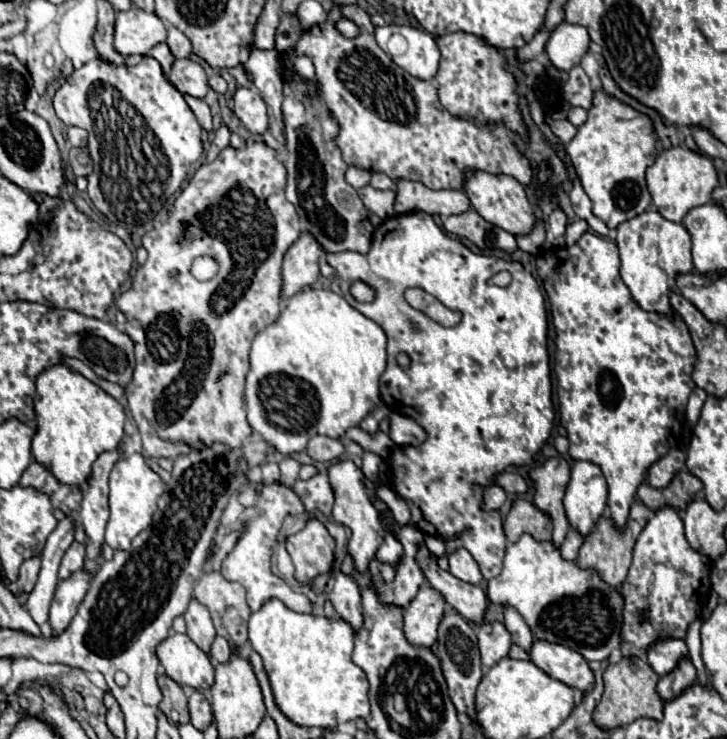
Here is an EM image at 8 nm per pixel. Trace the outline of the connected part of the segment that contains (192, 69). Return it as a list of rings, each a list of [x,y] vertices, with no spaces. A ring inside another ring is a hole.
[[[177,59],[169,73],[169,81],[187,95],[203,99],[209,91],[205,69],[193,59]]]

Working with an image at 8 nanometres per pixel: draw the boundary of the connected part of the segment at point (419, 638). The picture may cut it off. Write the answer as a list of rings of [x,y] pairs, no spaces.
[[[421,587],[405,609],[405,637],[413,645],[431,647],[437,639],[437,627],[445,615],[447,601],[433,587]]]

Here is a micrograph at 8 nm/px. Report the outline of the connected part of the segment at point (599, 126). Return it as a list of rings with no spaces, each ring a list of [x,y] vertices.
[[[603,89],[595,91],[589,117],[577,127],[577,135],[567,145],[567,155],[579,175],[585,193],[593,201],[593,215],[615,229],[619,223],[633,219],[651,205],[651,195],[645,185],[645,169],[657,157],[657,133],[653,121],[621,103]]]

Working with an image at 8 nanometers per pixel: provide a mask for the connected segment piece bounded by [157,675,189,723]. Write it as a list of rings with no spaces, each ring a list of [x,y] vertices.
[[[159,675],[157,677],[161,693],[163,693],[163,701],[159,705],[159,709],[167,715],[171,709],[177,709],[181,715],[181,723],[189,723],[189,709],[187,709],[187,697],[183,693],[183,689],[179,687],[179,683],[175,683],[173,679],[167,679],[167,675]]]

